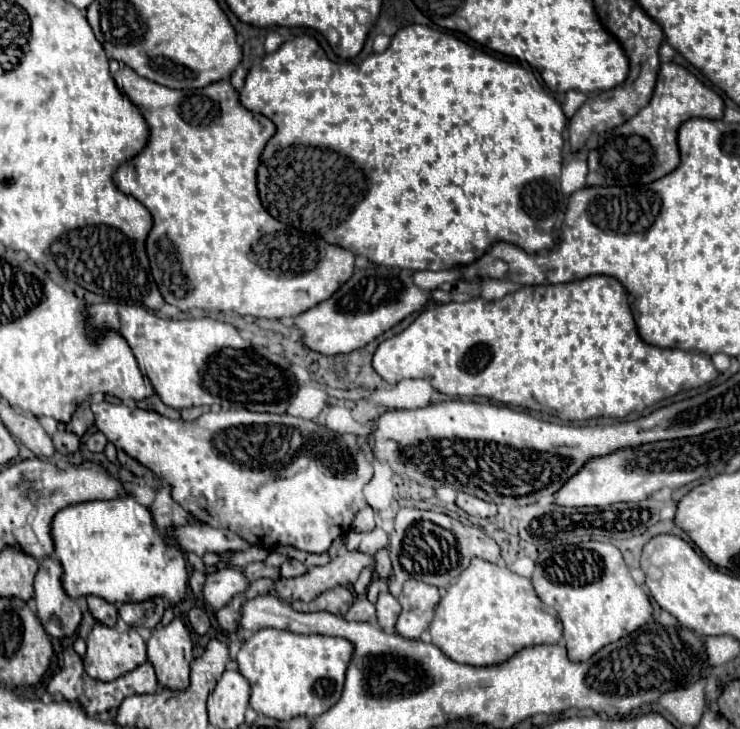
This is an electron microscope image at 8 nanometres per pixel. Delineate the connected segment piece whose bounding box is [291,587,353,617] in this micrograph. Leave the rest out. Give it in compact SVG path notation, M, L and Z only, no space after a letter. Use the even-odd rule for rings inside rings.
M335 587L329 589L321 595L317 595L313 601L303 603L303 601L293 601L291 607L295 611L329 611L337 617L343 617L347 613L347 609L353 603L353 593L347 587Z

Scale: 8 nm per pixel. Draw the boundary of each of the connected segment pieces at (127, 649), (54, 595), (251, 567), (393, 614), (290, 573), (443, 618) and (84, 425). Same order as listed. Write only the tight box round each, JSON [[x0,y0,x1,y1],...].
[[83,623,147,681],[35,557,81,637],[243,563,279,581],[375,593,401,631],[279,559,307,577],[429,557,561,667],[65,401,95,435]]

